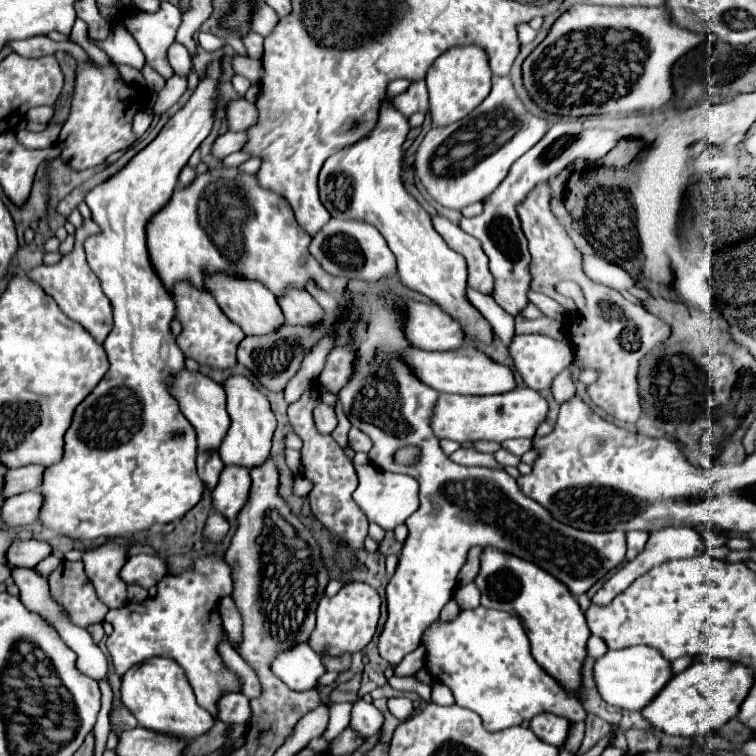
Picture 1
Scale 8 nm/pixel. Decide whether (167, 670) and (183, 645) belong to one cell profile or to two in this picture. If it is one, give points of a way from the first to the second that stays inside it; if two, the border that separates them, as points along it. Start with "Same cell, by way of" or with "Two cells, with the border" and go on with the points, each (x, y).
Two cells, with the border (122, 678), (130, 669), (154, 657), (176, 661), (184, 670), (186, 679), (194, 692), (196, 703), (215, 716)

